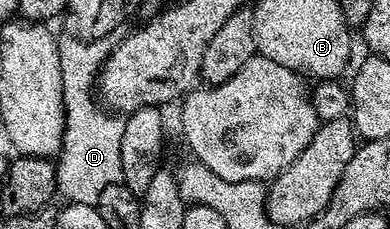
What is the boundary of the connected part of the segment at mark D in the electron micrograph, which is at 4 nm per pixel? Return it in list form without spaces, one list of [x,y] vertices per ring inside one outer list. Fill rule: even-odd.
[[[118,23],[111,28],[108,35],[95,41],[88,41],[77,35],[58,37],[62,98],[66,107],[62,151],[56,158],[58,193],[66,196],[65,200],[71,205],[97,206],[104,187],[112,187],[122,180],[123,122],[100,108],[96,100],[96,84],[108,55],[112,55],[112,51],[125,39],[127,32],[127,26]]]

